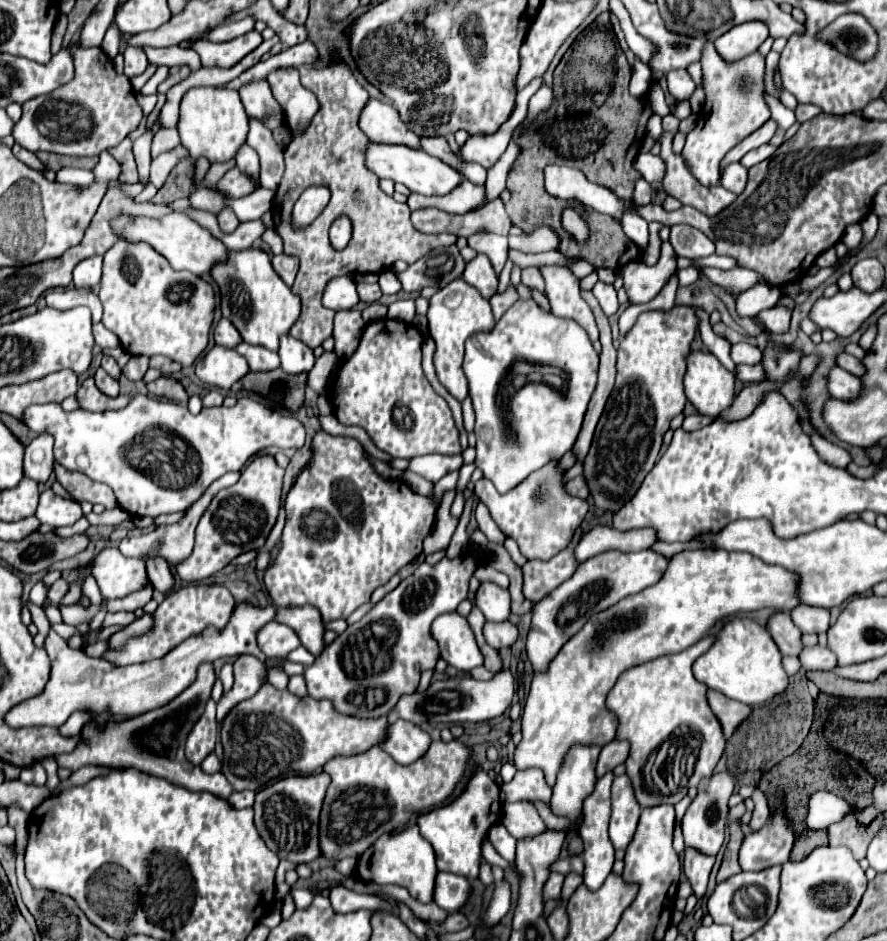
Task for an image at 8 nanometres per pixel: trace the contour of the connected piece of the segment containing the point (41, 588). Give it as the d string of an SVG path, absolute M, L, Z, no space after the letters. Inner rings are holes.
M43 581L38 582L31 590L29 599L36 605L42 606L47 597L48 589Z

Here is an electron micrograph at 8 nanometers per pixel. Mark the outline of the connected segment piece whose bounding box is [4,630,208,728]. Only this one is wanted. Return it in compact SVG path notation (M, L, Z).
M50 630L44 644L50 660L52 672L42 694L28 698L6 712L4 722L10 728L30 728L30 726L62 726L72 712L90 712L98 716L108 712L112 716L138 716L158 706L172 702L182 690L186 690L198 676L198 666L208 662L208 630L190 636L180 646L170 650L164 658L150 660L146 664L114 666L104 658L88 658L80 650L70 650L68 642Z

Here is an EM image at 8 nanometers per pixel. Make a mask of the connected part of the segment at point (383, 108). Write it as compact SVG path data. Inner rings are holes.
M370 98L366 108L362 110L360 128L372 142L420 148L420 138L402 124L396 108L390 104L382 104L380 100Z

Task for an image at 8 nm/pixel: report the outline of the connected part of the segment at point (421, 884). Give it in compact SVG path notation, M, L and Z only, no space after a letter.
M416 822L408 824L398 834L382 834L382 838L378 838L374 842L374 846L358 858L356 872L364 882L398 884L398 886L404 886L410 892L410 896L420 902L434 900L434 882L436 882L436 874L438 874L434 850L432 850L430 842L426 842L422 838Z

